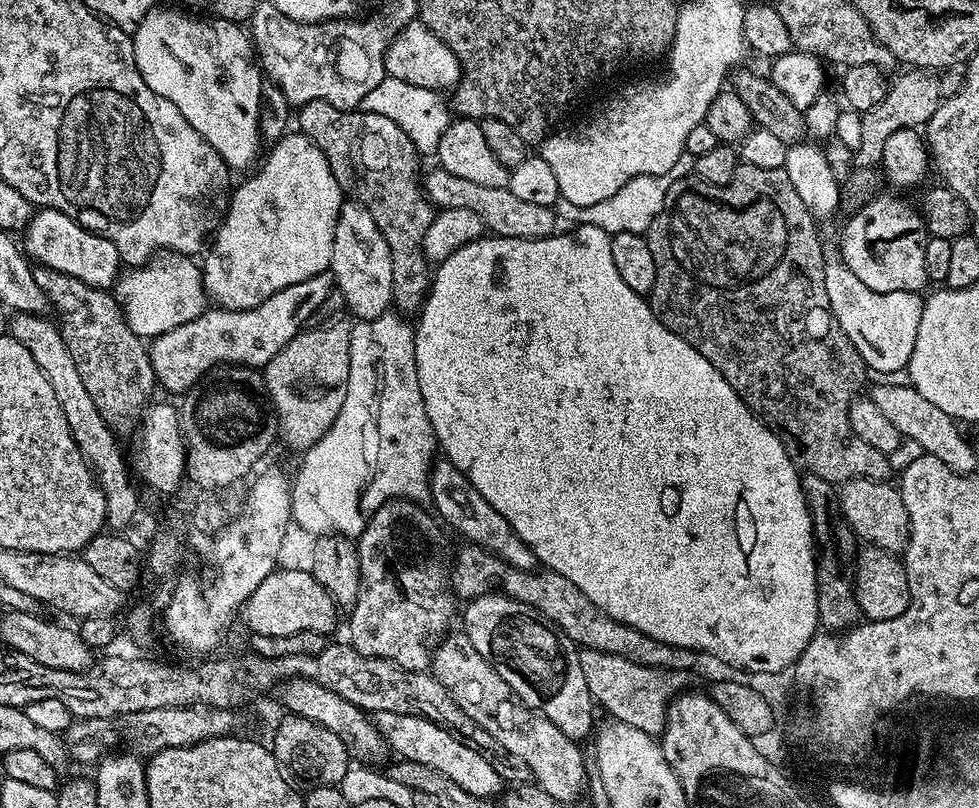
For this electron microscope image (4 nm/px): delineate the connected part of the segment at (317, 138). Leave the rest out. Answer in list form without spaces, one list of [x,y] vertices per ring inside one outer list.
[[[325,100],[306,102],[299,105],[297,112],[300,113],[297,116],[295,113],[295,127],[308,136],[314,146],[322,152],[334,178],[340,184],[341,193],[353,192],[356,195],[353,197],[363,204],[366,210],[370,210],[378,230],[386,238],[392,251],[392,299],[401,313],[408,314],[412,307],[413,311],[421,303],[422,297],[430,287],[429,273],[424,273],[426,261],[422,245],[434,215],[433,205],[425,199],[418,187],[418,176],[416,180],[416,171],[419,170],[420,164],[416,161],[418,153],[415,147],[399,126],[380,114],[336,108]]]

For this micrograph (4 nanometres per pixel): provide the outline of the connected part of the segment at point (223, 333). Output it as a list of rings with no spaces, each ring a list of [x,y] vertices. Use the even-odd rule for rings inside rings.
[[[331,271],[314,274],[314,278],[306,278],[306,282],[294,282],[294,286],[286,286],[286,290],[278,290],[278,294],[270,294],[266,302],[254,306],[250,310],[232,312],[228,308],[209,307],[198,318],[190,322],[182,322],[182,326],[174,326],[174,330],[166,330],[166,334],[155,337],[148,348],[148,357],[156,375],[157,385],[168,392],[183,394],[196,385],[212,368],[222,364],[241,364],[244,368],[263,369],[265,364],[286,346],[305,327],[306,318],[319,308],[334,287]]]

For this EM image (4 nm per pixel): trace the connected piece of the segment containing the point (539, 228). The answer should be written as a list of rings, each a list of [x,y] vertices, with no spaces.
[[[433,167],[428,177],[423,177],[422,192],[437,209],[465,208],[480,216],[485,229],[497,236],[510,238],[526,238],[527,240],[541,240],[553,235],[557,231],[555,211],[546,206],[533,206],[531,202],[522,202],[522,198],[514,198],[514,194],[507,188],[487,188],[478,186],[474,182],[466,182],[444,168]]]

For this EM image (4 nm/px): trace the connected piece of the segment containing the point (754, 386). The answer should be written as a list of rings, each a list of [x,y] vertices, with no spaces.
[[[792,187],[786,190],[786,199],[790,202],[788,212],[770,212],[766,208],[753,210],[740,216],[735,209],[727,203],[715,204],[696,192],[684,192],[676,201],[673,199],[654,218],[654,222],[647,230],[646,239],[650,246],[650,254],[654,254],[654,270],[656,271],[656,285],[650,293],[652,312],[660,321],[678,338],[682,338],[702,358],[706,358],[720,371],[722,378],[730,382],[730,386],[746,402],[748,409],[758,416],[766,427],[780,437],[780,441],[787,446],[788,456],[801,473],[818,478],[826,478],[826,482],[837,486],[843,486],[851,480],[878,480],[881,482],[893,475],[894,469],[889,457],[885,453],[874,450],[874,446],[866,446],[862,438],[858,438],[852,432],[850,424],[850,406],[861,395],[864,388],[864,374],[866,367],[858,350],[851,344],[850,338],[842,330],[842,326],[835,320],[831,312],[830,301],[826,294],[826,278],[824,277],[824,258],[826,249],[820,245],[820,236],[816,233],[817,221],[813,219],[810,210],[803,204],[802,199],[795,193]]]

